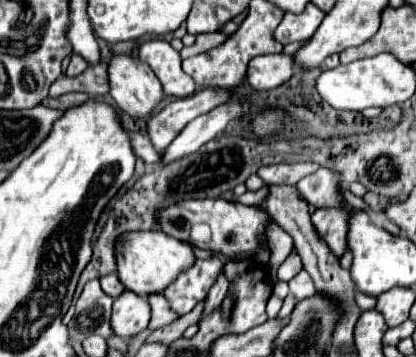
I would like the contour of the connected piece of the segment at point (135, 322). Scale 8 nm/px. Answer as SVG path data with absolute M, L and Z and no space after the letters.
M125 290L119 298L115 298L111 328L115 330L117 336L129 338L139 334L141 330L147 328L149 318L151 318L151 306L143 296Z

